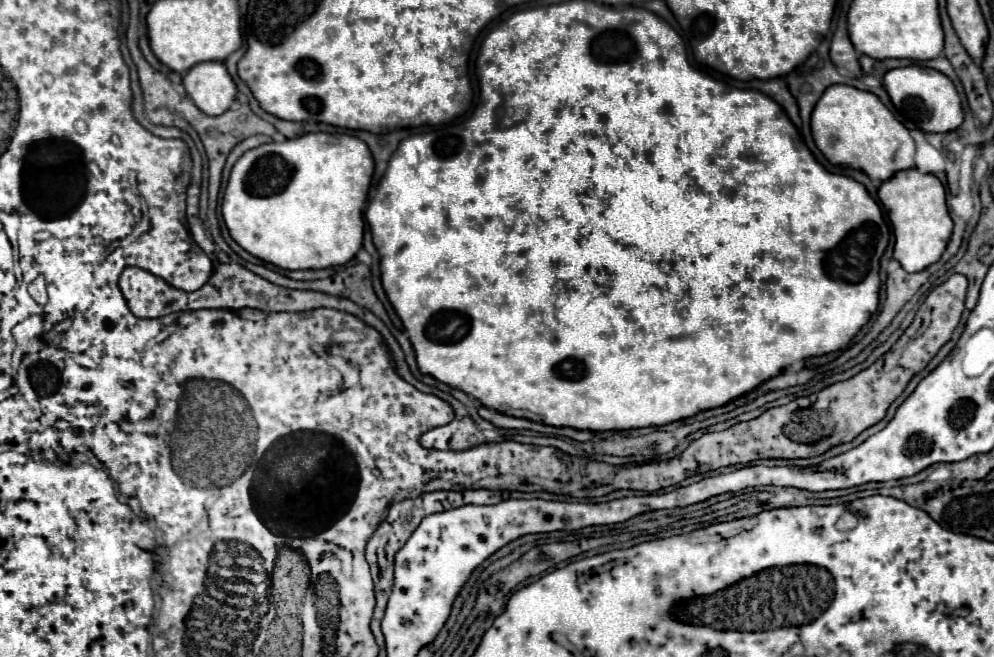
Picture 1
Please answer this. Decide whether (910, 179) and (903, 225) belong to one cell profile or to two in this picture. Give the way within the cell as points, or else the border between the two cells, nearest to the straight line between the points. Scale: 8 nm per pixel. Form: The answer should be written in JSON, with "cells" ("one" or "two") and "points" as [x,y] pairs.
{"cells":"one","points":[[909,205]]}

